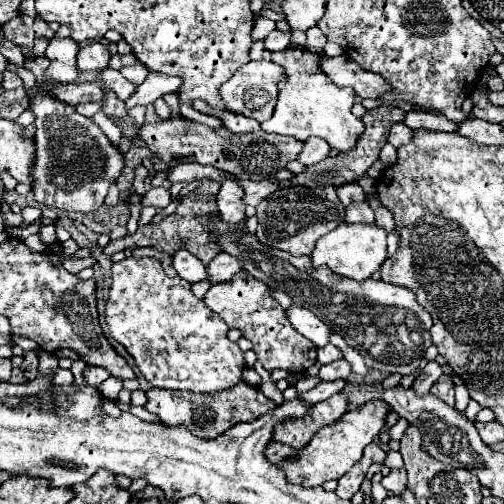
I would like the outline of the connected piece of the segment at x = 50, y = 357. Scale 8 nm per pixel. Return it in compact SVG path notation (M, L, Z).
M39 351L39 367L38 372L42 374L51 374L54 369L58 368L59 359L53 353Z

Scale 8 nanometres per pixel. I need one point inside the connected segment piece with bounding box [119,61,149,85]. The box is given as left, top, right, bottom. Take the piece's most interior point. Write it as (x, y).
(136, 73)

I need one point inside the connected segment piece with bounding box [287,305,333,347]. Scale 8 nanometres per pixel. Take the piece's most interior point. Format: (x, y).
(309, 326)

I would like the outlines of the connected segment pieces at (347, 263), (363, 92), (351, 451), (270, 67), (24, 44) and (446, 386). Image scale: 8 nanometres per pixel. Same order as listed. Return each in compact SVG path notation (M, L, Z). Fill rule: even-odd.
M341 223L331 233L323 235L317 241L315 251L311 253L311 259L313 259L315 267L329 267L331 271L335 271L343 277L349 277L353 281L365 281L387 259L387 233L383 227L379 227L375 223L371 223L371 225Z
M323 55L321 61L321 69L323 73L327 73L327 77L339 85L339 87L351 87L355 89L355 93L359 97L371 97L377 99L383 93L387 93L391 87L383 81L383 77L379 77L377 73L369 73L363 71L355 61L351 61L347 55L337 55L337 57L327 57Z
M377 399L367 401L363 407L347 411L339 421L315 433L315 437L311 437L307 447L297 449L295 457L287 457L287 461L279 461L275 465L285 473L287 481L291 481L293 485L317 487L329 479L341 479L361 459L365 445L369 445L373 437L379 435L387 413L389 413L389 405L385 401L377 401Z
M265 59L249 61L247 65L239 67L235 71L235 75L221 85L221 97L227 103L227 111L241 113L245 117L257 119L259 123L267 121L271 117L271 113L275 111L275 101L277 101L277 95L279 95L277 83L283 81L283 77L285 77L283 67L275 65L273 61L265 61Z
M19 13L11 21L7 21L7 25L3 25L3 33L5 33L5 39L13 41L21 49L29 49L29 51L33 49L33 39L35 39L33 17Z
M441 375L439 381L431 387L431 393L437 395L447 405L455 403L455 397L453 397L455 395L455 385L453 385L453 381L451 381L449 375Z

